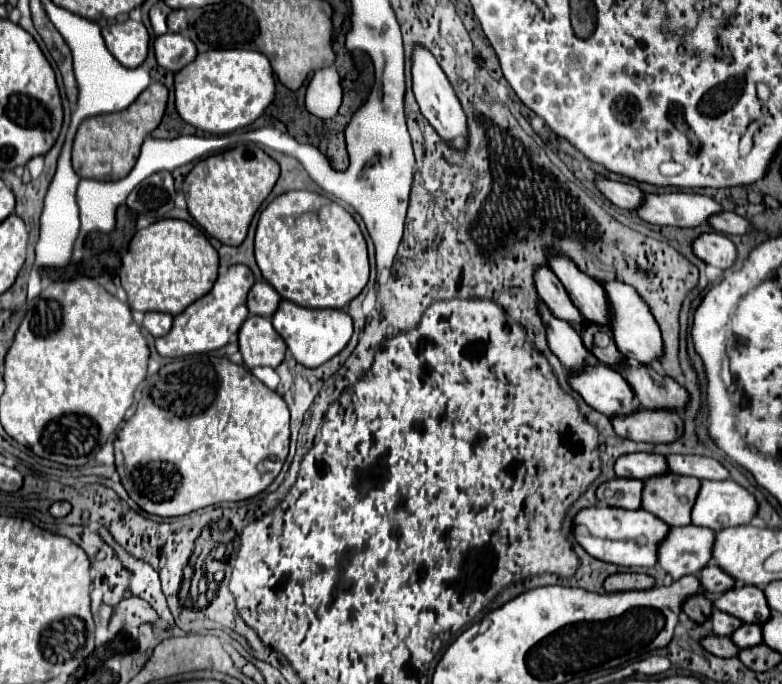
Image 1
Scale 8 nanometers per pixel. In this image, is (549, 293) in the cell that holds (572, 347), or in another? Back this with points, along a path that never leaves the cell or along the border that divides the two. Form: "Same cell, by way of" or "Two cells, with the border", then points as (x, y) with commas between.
Two cells, with the border (538, 297), (550, 307), (551, 314), (554, 314), (555, 318), (563, 319), (571, 323), (574, 329), (579, 330)

